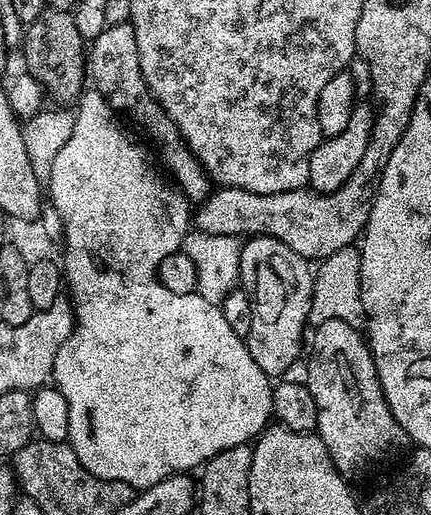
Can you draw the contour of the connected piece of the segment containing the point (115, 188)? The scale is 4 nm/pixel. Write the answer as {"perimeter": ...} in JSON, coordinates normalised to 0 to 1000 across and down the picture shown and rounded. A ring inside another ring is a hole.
{"perimeter":[[[202,177],[183,188],[183,202],[186,212],[167,233],[162,276],[153,276],[144,291],[135,291],[135,307],[121,324],[116,351],[121,363],[116,396],[135,408],[139,427],[148,435],[144,474],[158,483],[148,489],[148,505],[144,503],[144,526],[155,565],[160,569],[167,565],[165,581],[172,584],[174,604],[174,639],[160,658],[142,670],[123,705],[125,746],[151,769],[153,784],[160,788],[155,852],[167,858],[165,876],[181,882],[190,905],[200,905],[200,913],[209,913],[220,924],[234,924],[241,932],[290,932],[309,950],[332,951],[364,940],[369,932],[387,930],[394,922],[427,920],[445,913],[436,909],[462,911],[476,897],[534,866],[592,856],[624,829],[622,808],[626,816],[633,806],[633,748],[624,744],[626,732],[589,703],[589,695],[580,695],[573,666],[559,652],[543,649],[543,641],[534,641],[534,625],[524,625],[508,596],[478,586],[459,571],[443,575],[394,571],[394,563],[385,563],[385,555],[371,551],[367,534],[371,511],[394,493],[420,487],[427,462],[441,449],[439,390],[429,388],[415,371],[397,363],[381,365],[378,353],[353,336],[350,322],[334,313],[332,299],[278,258],[278,249],[269,243],[271,227],[230,179]]]}

